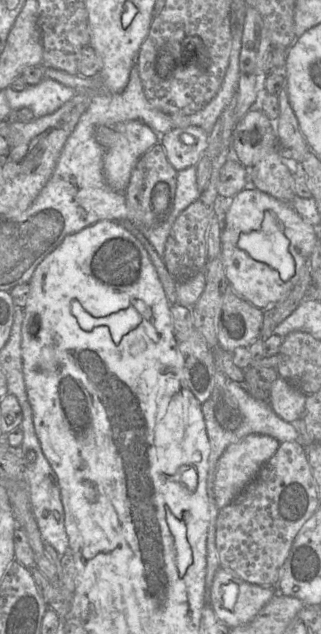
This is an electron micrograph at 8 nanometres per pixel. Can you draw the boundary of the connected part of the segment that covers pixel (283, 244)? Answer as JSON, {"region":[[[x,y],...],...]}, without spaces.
{"region":[[[270,211],[265,212],[260,230],[243,233],[238,240],[240,249],[246,251],[254,260],[278,271],[283,281],[290,280],[295,274],[295,262],[289,252],[289,245],[290,241]]]}

